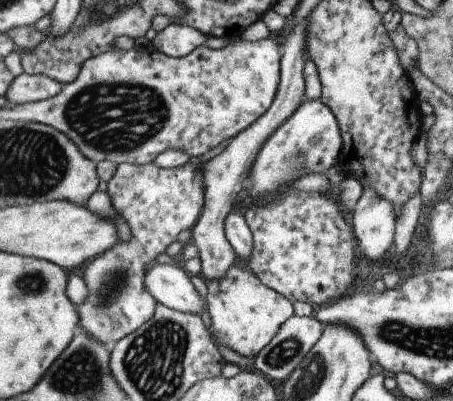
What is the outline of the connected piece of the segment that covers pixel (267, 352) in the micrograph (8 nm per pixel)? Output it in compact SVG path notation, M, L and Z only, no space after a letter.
M291 314L281 325L277 333L267 342L267 345L254 357L253 367L268 380L284 381L286 377L301 363L303 356L315 345L323 325L310 316L295 316Z

